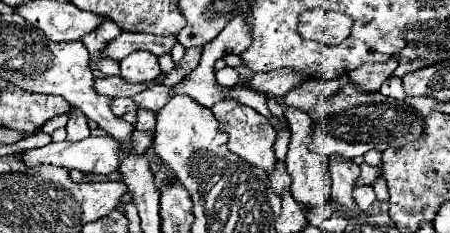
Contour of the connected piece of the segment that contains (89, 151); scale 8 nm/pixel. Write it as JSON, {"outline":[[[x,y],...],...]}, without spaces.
{"outline":[[[110,135],[106,137],[88,137],[82,139],[78,143],[70,143],[70,141],[60,141],[60,143],[48,143],[46,147],[40,149],[30,149],[18,155],[20,161],[24,161],[26,167],[34,167],[34,165],[56,165],[56,167],[64,167],[64,169],[78,169],[78,171],[92,171],[98,175],[108,175],[114,173],[120,165],[120,147],[118,141],[114,141]]]}

